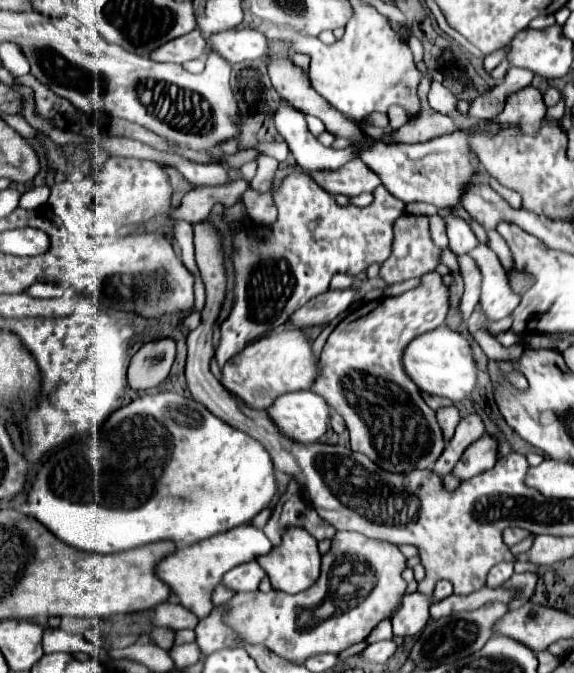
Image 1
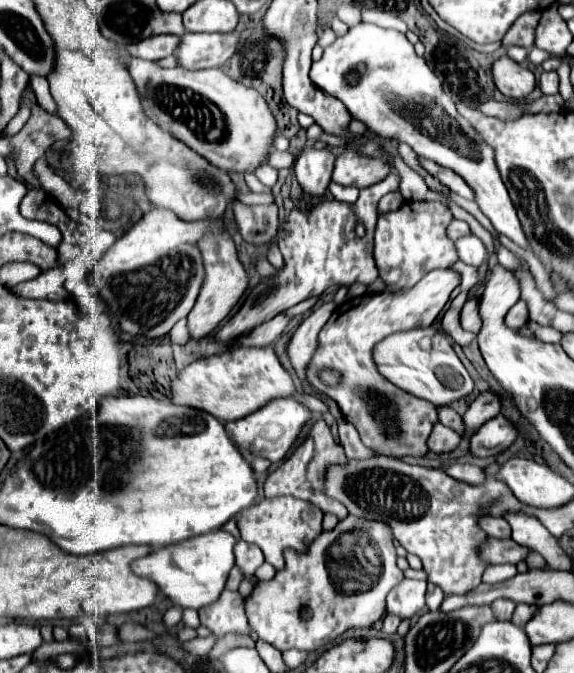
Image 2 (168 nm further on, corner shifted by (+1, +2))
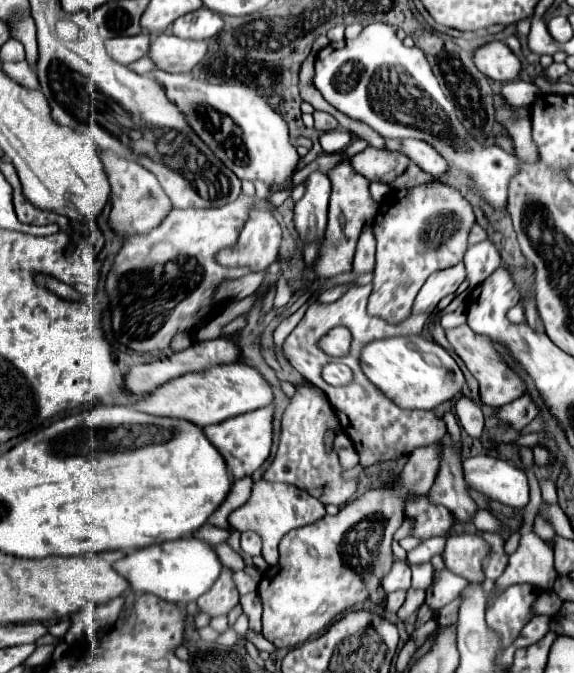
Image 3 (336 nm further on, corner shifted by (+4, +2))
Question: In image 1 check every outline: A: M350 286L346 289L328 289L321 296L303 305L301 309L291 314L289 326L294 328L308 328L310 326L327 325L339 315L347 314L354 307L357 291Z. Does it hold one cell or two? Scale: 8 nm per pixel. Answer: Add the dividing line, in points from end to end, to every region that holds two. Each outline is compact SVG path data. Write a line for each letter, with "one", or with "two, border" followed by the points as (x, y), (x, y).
A: one

